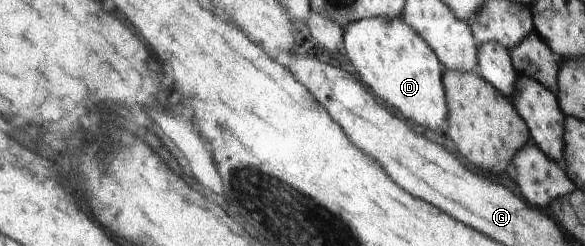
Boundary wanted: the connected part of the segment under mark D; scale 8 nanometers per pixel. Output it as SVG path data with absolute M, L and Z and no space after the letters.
M364 18L343 29L342 50L363 79L384 103L398 109L404 117L414 119L418 125L436 129L446 119L447 95L442 85L442 65L435 50L402 18Z

